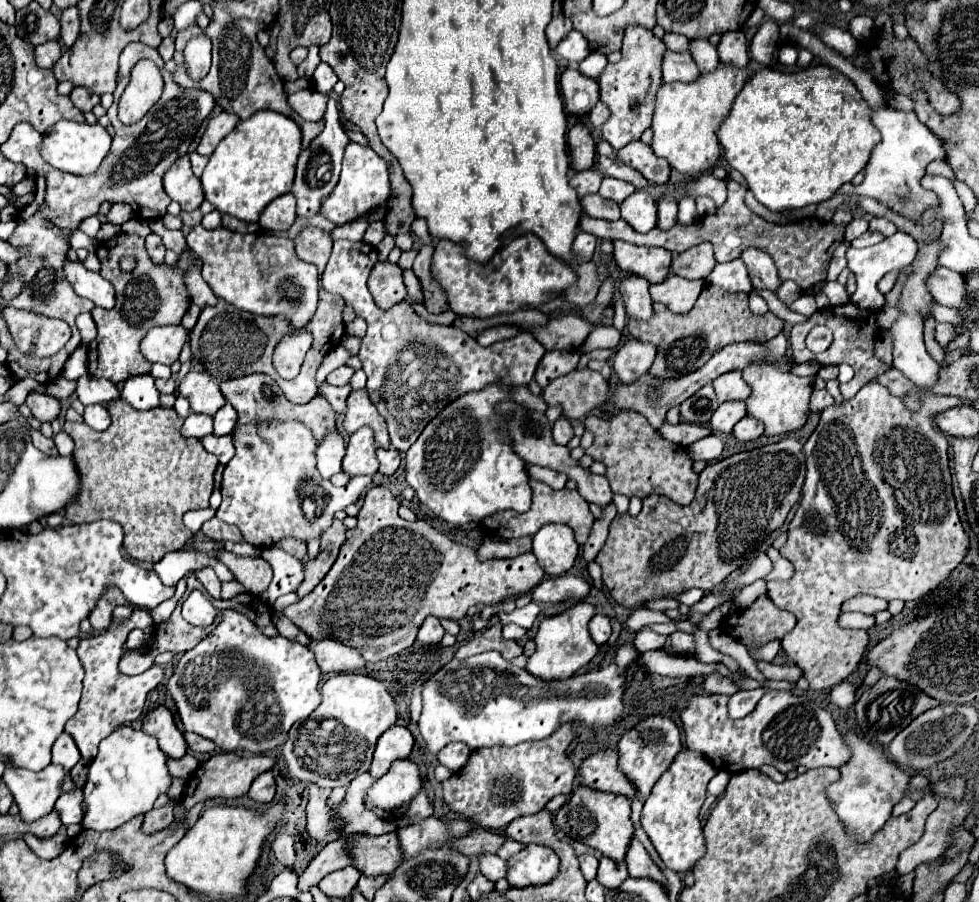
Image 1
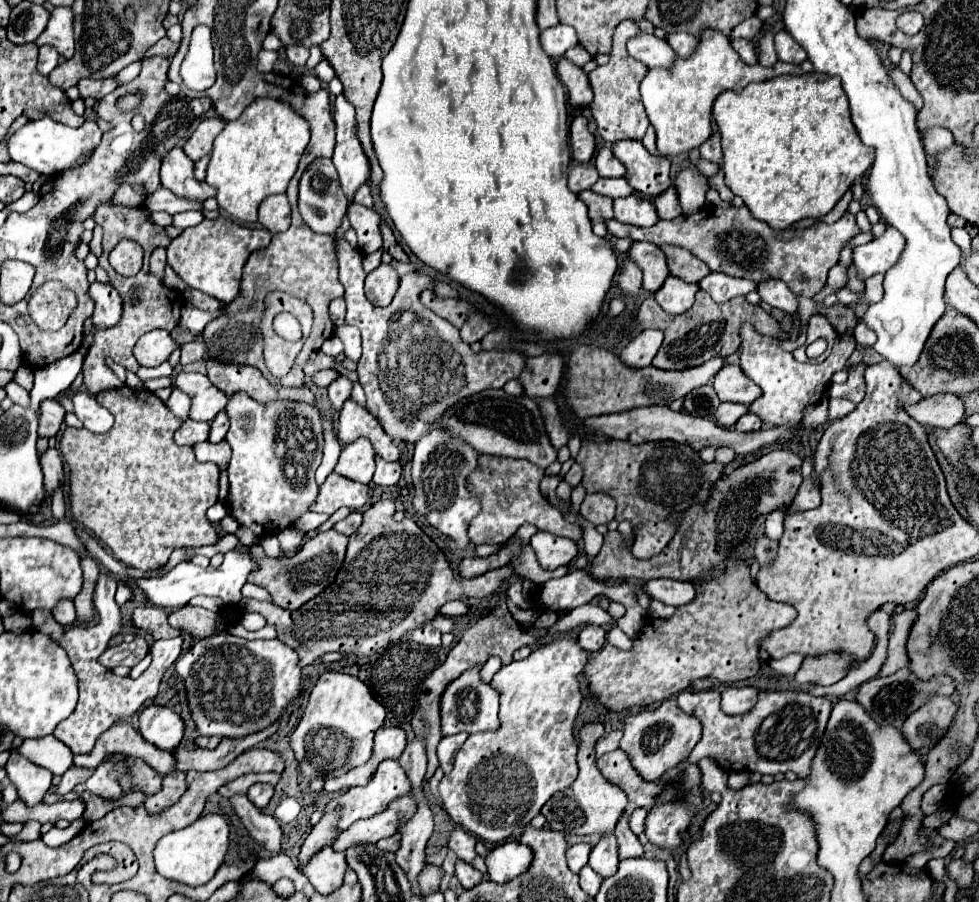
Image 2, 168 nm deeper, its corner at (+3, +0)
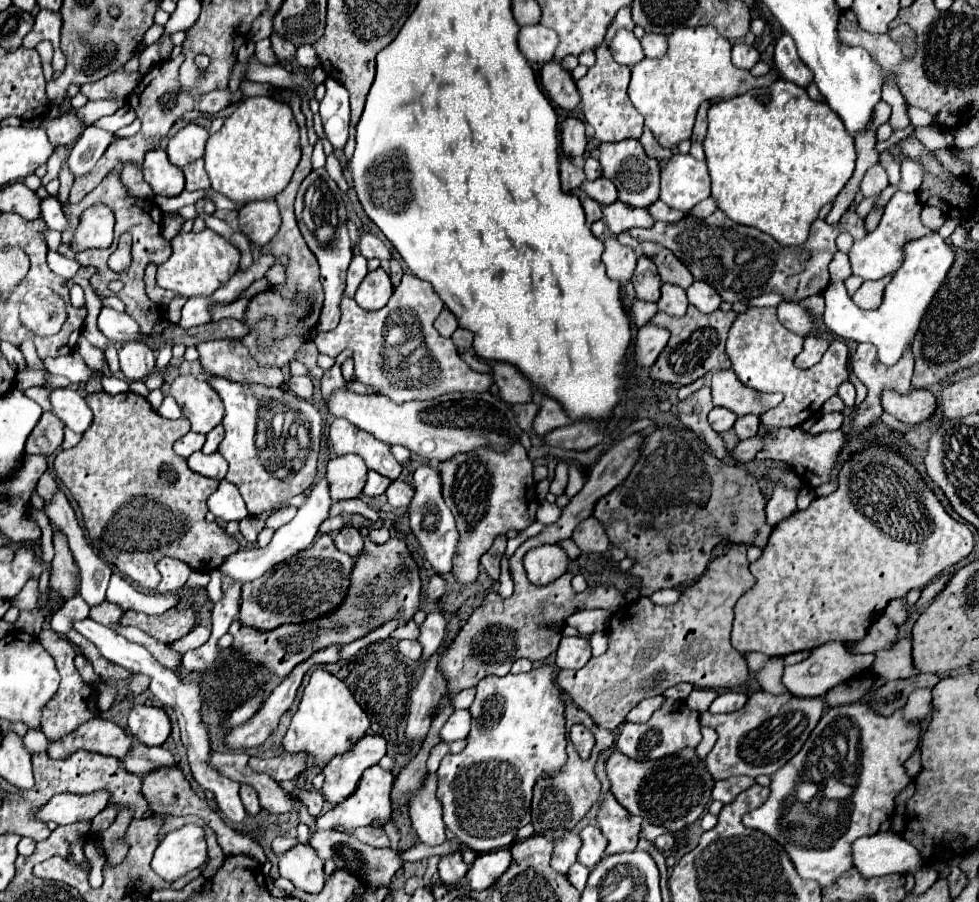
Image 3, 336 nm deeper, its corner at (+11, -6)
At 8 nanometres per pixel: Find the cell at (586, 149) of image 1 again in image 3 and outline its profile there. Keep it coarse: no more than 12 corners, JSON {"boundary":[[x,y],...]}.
{"boundary":[[568,118],[562,124],[562,150],[580,158],[586,150],[584,122]]}

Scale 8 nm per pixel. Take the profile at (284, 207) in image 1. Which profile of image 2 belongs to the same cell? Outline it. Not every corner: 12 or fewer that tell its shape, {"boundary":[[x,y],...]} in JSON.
{"boundary":[[286,194],[262,200],[258,222],[272,234],[290,226]]}

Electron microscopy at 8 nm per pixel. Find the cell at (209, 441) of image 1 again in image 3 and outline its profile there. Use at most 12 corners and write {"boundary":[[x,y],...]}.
{"boundary":[[194,452],[188,458],[190,470],[222,480],[228,462],[220,452]]}

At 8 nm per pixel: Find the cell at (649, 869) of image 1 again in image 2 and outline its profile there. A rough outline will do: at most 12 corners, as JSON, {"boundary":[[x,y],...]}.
{"boundary":[[628,812],[614,828],[620,860],[644,854],[638,836],[628,826]]}

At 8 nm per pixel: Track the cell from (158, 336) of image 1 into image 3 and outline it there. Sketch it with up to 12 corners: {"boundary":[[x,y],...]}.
{"boundary":[[126,342],[120,370],[126,380],[154,372],[156,352],[142,342]]}

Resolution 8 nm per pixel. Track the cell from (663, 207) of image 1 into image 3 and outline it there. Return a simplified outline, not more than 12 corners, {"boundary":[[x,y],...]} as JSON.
{"boundary":[[662,200],[648,208],[658,222],[678,222],[682,212],[666,206]]}

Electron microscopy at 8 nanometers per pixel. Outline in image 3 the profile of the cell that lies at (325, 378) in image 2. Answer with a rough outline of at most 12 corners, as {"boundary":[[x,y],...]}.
{"boundary":[[292,376],[284,388],[300,398],[314,392],[310,376]]}

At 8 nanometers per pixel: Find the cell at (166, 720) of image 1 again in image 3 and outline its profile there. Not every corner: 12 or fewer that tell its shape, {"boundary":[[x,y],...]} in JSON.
{"boundary":[[134,706],[132,736],[144,746],[162,746],[170,718],[156,706]]}

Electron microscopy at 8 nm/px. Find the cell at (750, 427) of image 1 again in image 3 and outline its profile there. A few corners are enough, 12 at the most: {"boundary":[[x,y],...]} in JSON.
{"boundary":[[740,416],[734,422],[736,436],[748,440],[758,434],[758,416]]}

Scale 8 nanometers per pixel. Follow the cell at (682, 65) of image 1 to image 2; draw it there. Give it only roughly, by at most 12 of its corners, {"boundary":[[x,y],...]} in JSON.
{"boundary":[[646,32],[632,36],[626,50],[648,68],[676,60],[664,40]]}

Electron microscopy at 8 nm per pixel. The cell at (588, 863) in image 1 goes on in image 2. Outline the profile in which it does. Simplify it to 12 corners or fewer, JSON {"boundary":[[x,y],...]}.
{"boundary":[[574,844],[566,850],[568,868],[580,872],[592,846]]}

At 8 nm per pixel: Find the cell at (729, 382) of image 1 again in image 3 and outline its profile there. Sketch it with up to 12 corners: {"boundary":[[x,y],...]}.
{"boundary":[[728,370],[712,374],[712,402],[738,416],[762,414],[782,400],[746,388]]}

